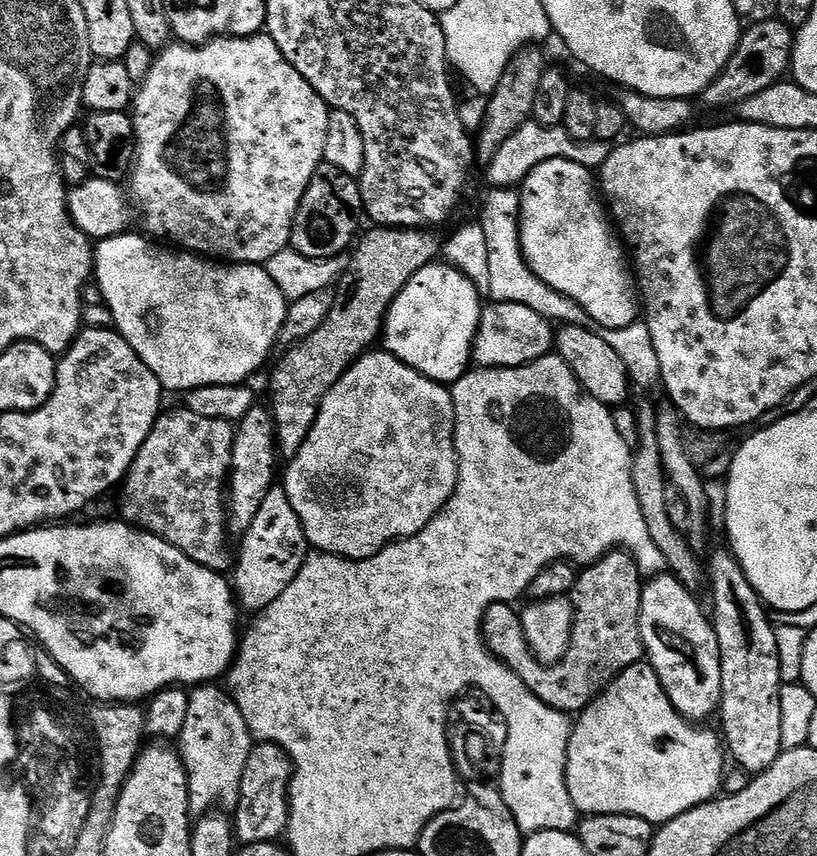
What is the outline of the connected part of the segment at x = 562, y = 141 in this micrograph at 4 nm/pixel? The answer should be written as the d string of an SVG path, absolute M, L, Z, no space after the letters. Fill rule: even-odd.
M535 122L524 124L514 135L506 140L499 148L498 153L488 162L486 176L492 188L511 188L521 185L530 170L542 162L562 158L586 166L589 170L598 170L609 157L611 143L603 140L574 140L561 126L559 128L542 127Z

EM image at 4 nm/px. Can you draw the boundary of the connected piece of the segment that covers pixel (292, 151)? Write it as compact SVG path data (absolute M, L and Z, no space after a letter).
M257 34L255 36L222 36L214 40L209 40L206 44L193 46L176 42L171 46L165 47L163 51L155 57L153 68L150 70L149 76L145 78L144 81L140 82L135 89L134 103L130 108L132 125L136 131L134 167L130 173L130 181L132 180L132 192L130 188L130 196L134 201L135 207L138 209L139 219L140 216L144 219L145 229L143 228L143 231L147 233L151 239L157 242L167 242L169 245L175 246L177 249L186 252L195 252L205 258L211 258L217 262L227 262L230 264L259 264L261 266L267 265L268 260L274 258L274 254L285 251L285 249L289 247L292 238L292 223L296 217L298 206L302 202L302 198L306 194L306 190L310 186L314 174L320 169L321 164L325 163L324 151L326 150L329 111L328 103L321 98L318 94L318 90L314 90L314 86L310 86L310 82L306 82L306 78L302 78L302 74L298 74L298 70L294 70L294 66L290 66L290 62L286 62L282 50L278 50L278 46L267 34Z

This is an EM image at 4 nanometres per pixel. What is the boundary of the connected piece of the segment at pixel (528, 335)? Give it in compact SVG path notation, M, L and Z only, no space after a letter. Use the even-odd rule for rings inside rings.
M492 302L480 313L472 359L480 368L517 368L549 355L553 348L554 328L548 318L529 306Z

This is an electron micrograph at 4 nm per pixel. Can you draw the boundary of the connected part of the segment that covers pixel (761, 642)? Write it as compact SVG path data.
M727 547L718 549L709 560L706 560L706 580L707 583L712 583L710 619L718 638L722 662L722 694L718 709L718 720L720 716L720 724L724 727L722 740L726 745L727 755L731 759L733 756L746 771L752 772L748 774L763 774L770 766L774 766L780 753L785 751L782 742L782 702L780 701L782 653L776 641L776 628L768 621L769 609Z

